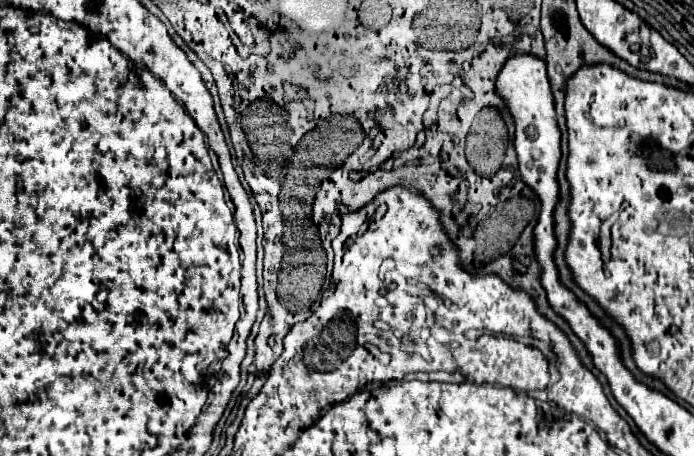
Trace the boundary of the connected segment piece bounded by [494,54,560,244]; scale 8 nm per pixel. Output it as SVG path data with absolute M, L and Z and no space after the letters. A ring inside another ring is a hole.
M514 54L510 56L496 76L496 94L504 100L510 116L514 120L514 150L518 160L520 180L536 192L540 198L540 216L538 216L538 232L544 232L540 238L550 238L554 244L554 236L550 228L552 212L558 202L558 186L556 186L556 170L560 162L560 128L554 120L554 106L550 96L550 84L546 76L546 64L538 56L532 54ZM552 206L552 208L550 208Z

